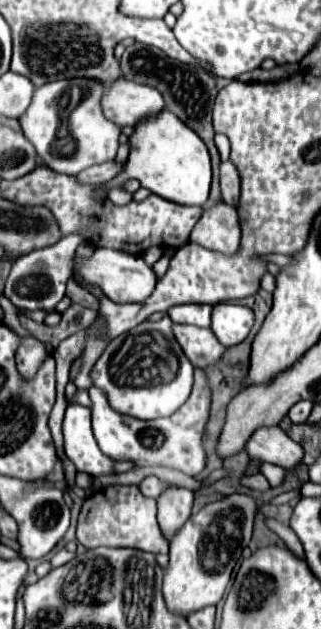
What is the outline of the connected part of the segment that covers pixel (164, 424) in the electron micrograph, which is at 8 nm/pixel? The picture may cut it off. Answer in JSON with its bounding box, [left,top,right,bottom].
[89,371,211,477]

